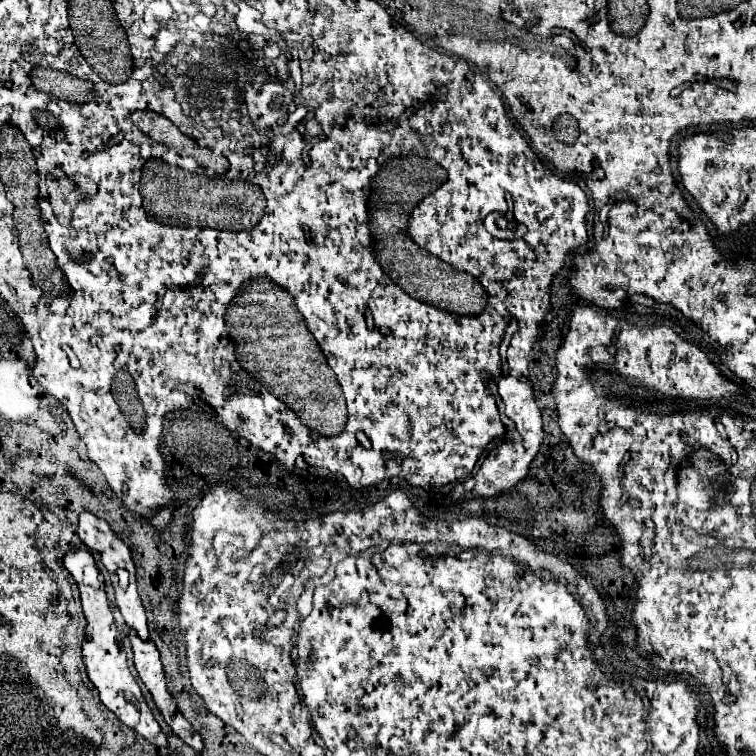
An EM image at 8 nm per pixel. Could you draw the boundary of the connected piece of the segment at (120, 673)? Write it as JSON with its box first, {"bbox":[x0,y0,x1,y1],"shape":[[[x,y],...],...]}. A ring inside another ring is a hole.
{"bbox":[63,550,167,748],"shape":[[[75,550],[63,556],[63,566],[65,570],[75,578],[75,582],[79,584],[79,592],[81,592],[81,604],[83,604],[83,612],[87,616],[87,638],[83,642],[83,660],[85,660],[85,668],[87,668],[87,676],[93,682],[93,686],[99,692],[101,702],[105,704],[105,708],[109,708],[117,720],[121,720],[127,728],[135,730],[137,734],[141,734],[145,740],[149,740],[151,744],[155,744],[157,748],[165,748],[167,746],[167,738],[163,734],[163,730],[159,728],[159,724],[155,722],[143,694],[141,688],[135,680],[135,676],[131,674],[131,670],[127,668],[127,656],[121,654],[119,650],[119,634],[117,634],[117,626],[113,620],[113,614],[109,610],[107,604],[107,596],[105,596],[105,584],[103,584],[103,576],[99,578],[99,586],[91,588],[83,584],[83,568],[87,564],[93,562],[93,556],[89,550]]]}

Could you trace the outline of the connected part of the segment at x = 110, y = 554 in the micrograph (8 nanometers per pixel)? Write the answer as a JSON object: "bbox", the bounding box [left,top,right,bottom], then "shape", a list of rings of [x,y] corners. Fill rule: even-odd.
{"bbox":[77,512,135,578],"shape":[[[81,512],[77,518],[77,536],[89,550],[101,554],[101,562],[109,572],[115,572],[123,566],[129,570],[131,578],[135,578],[135,564],[131,560],[129,546],[123,544],[123,540],[111,530],[105,520],[97,518],[91,512]]]}

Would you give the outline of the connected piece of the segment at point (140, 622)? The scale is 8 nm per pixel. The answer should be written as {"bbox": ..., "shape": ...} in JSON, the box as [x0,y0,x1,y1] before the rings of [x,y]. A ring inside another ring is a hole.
{"bbox":[117,592,149,638],"shape":[[[123,592],[123,600],[117,600],[117,606],[127,622],[129,628],[137,630],[137,634],[141,638],[149,638],[149,630],[147,630],[147,616],[145,616],[145,608],[141,604],[141,598],[137,596],[137,592]]]}

